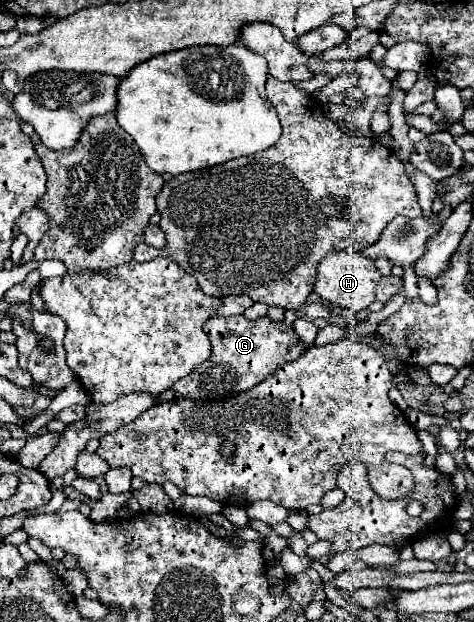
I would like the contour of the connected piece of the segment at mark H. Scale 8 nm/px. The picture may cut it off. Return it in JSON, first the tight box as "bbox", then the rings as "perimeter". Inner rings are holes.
{"bbox":[315,250,381,312],"perimeter":[[[339,250],[323,258],[317,270],[317,282],[315,282],[315,294],[319,294],[323,300],[343,306],[351,312],[359,312],[375,302],[375,286],[381,280],[381,274],[373,260],[369,260],[363,250]]]}

